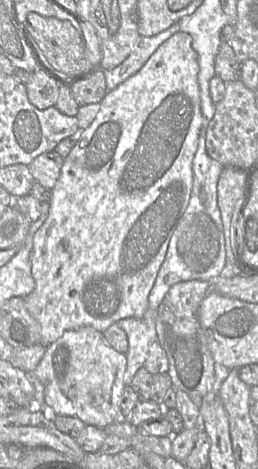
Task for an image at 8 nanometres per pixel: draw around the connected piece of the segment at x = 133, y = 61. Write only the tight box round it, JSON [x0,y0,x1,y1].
[103,23,180,92]

